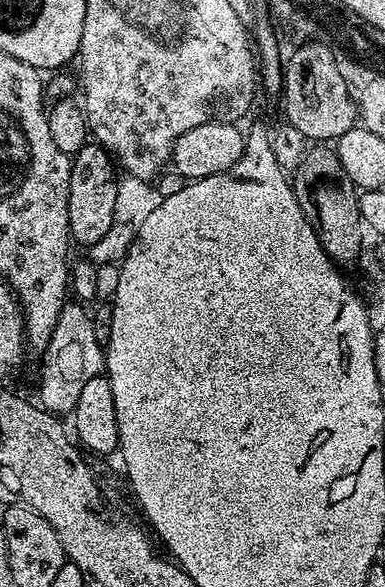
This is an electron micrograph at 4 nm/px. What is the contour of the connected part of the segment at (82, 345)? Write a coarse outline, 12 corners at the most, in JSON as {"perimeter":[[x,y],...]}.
{"perimeter":[[68,300],[42,353],[41,407],[71,413],[105,349]]}

